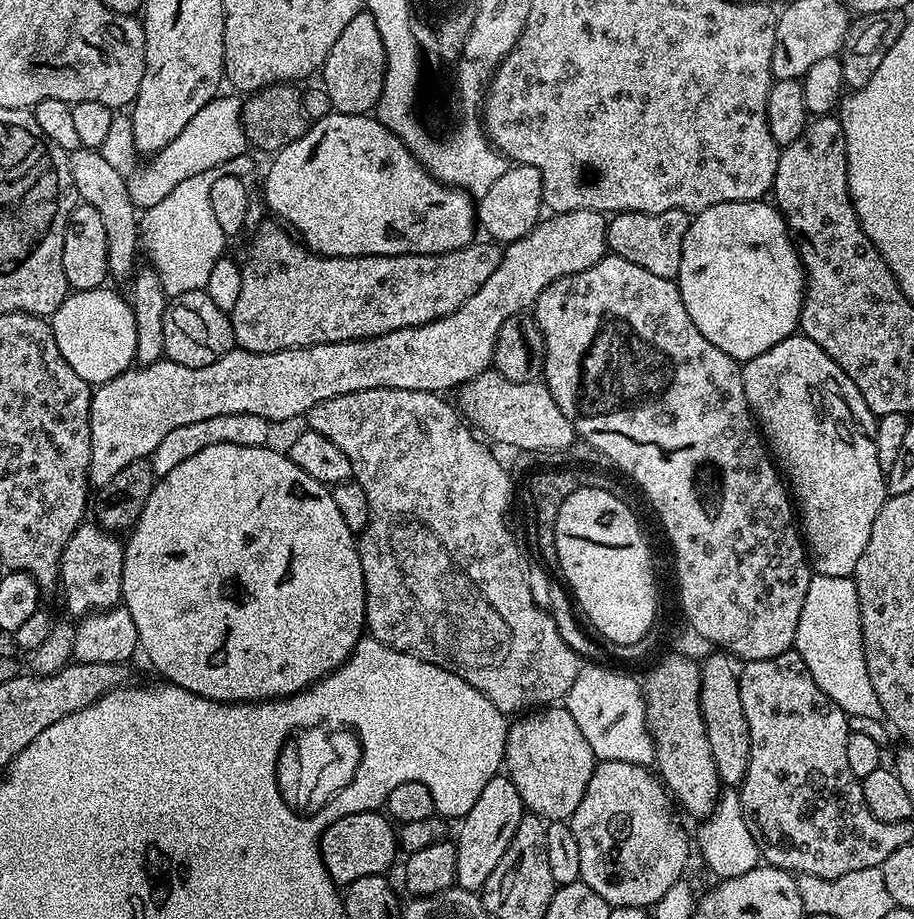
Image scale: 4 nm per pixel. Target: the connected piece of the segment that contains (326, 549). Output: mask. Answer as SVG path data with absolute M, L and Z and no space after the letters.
M206 446L206 450L198 450L194 458L186 458L186 462L174 466L170 474L157 479L124 545L122 604L128 609L130 618L134 618L134 626L138 626L139 651L142 656L144 652L145 658L164 675L161 677L167 683L224 704L278 700L309 688L334 669L341 668L366 632L366 582L357 537L350 526L346 526L338 506L334 506L329 485L310 478L310 474L299 468L287 454L275 452L272 446Z

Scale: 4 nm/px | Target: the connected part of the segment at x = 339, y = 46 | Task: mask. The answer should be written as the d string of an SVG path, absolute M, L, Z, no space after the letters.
M367 10L359 12L330 48L330 54L320 71L322 87L327 90L333 109L355 116L373 111L379 105L384 89L386 68L385 46L372 13Z

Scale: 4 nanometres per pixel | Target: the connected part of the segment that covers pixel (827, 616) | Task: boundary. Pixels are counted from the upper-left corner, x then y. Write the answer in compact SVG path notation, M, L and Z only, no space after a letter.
M813 575L798 626L794 650L806 662L814 682L849 717L860 720L884 720L882 702L874 694L874 682L866 670L862 638L861 610L855 581L851 577Z

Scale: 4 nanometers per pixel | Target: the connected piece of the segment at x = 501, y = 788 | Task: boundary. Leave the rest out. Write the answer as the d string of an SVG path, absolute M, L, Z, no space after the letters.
M497 774L486 782L482 794L478 794L478 802L459 821L460 833L455 833L456 846L456 883L455 887L465 888L468 892L479 893L483 889L486 878L494 874L494 866L502 862L502 854L510 846L522 818L526 814L522 794L518 794L518 786L506 774Z

